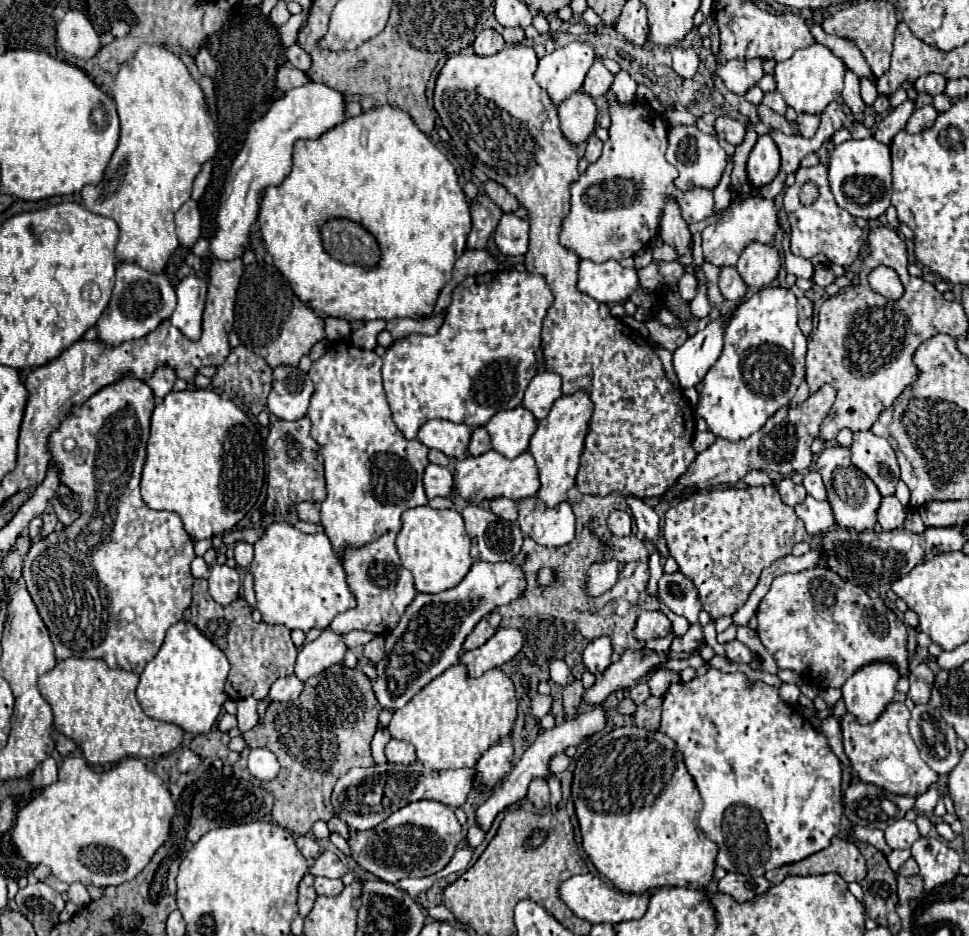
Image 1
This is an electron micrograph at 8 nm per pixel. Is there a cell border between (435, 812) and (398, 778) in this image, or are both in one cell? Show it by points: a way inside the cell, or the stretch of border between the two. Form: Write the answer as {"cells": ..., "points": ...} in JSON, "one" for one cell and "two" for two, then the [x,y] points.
{"cells":"two","points":[[354,830],[366,831],[374,829],[379,823],[385,821],[389,815],[415,801],[433,800],[454,808]]}

